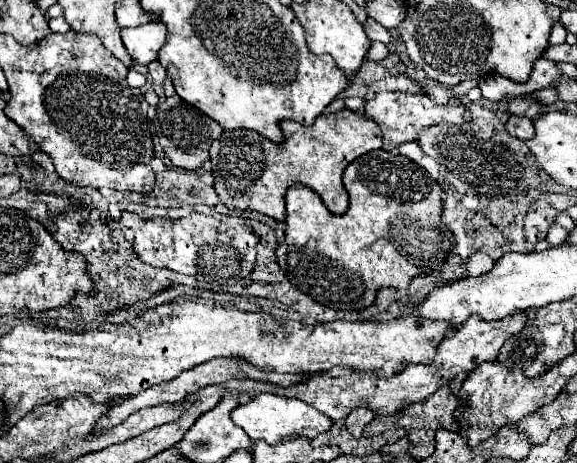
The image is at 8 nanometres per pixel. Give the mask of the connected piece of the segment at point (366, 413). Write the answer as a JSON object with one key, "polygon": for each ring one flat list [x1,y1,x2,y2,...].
{"polygon":[[360,405,358,409,352,409,350,415,344,419,344,427,354,435,354,437,362,437,362,429,374,419,374,413,370,413,370,409,366,409,366,405]]}

